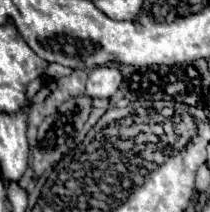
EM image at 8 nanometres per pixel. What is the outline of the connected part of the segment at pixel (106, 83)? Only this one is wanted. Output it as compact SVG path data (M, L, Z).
M104 64L90 70L86 94L92 98L110 98L118 90L120 84L122 84L120 70L112 64Z

